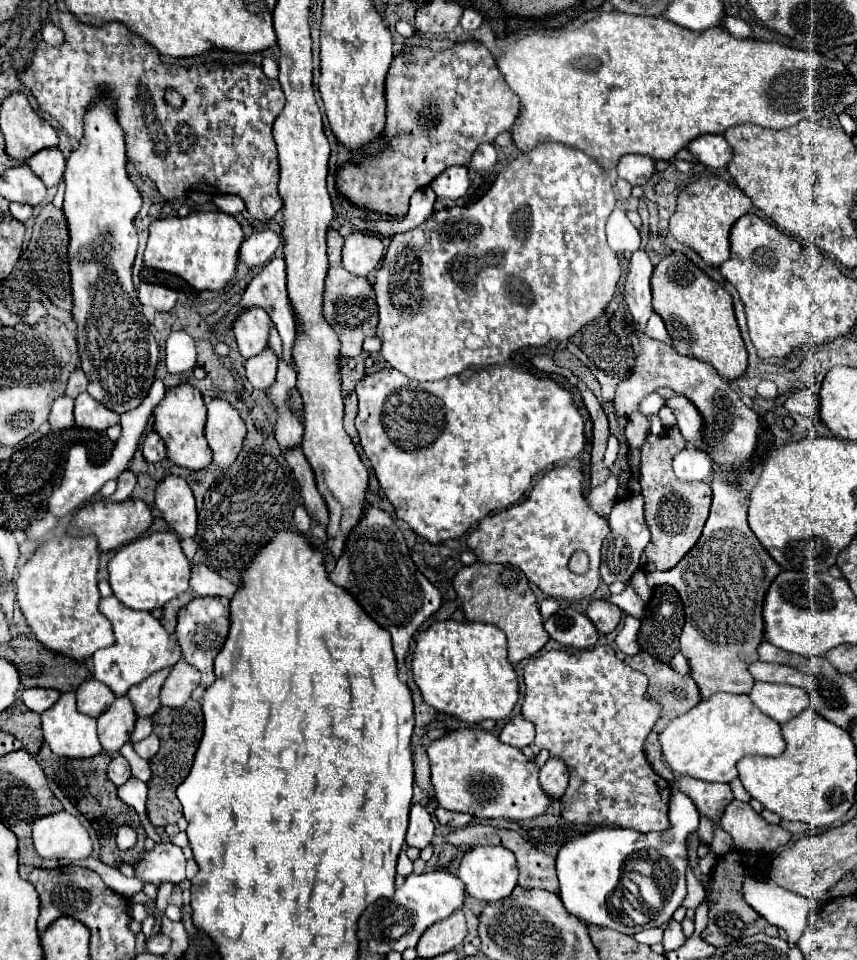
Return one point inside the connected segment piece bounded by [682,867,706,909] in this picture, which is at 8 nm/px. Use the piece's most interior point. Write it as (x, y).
(696, 894)

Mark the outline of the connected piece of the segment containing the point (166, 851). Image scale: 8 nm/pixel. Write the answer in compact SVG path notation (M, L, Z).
M158 843L154 851L144 853L136 865L136 877L142 883L160 885L164 881L182 883L186 879L186 859L180 847L172 843Z

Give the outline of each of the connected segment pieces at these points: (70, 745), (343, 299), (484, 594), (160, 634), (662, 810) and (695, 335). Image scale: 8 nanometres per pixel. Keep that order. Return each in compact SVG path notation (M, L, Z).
M62 693L62 697L48 711L42 713L42 733L44 733L44 741L58 757L86 759L102 753L102 745L96 735L96 719L78 713L74 693Z
M328 229L328 275L324 287L324 317L336 331L340 339L340 353L344 357L356 359L362 353L362 343L366 337L376 335L378 325L378 305L372 285L366 277L356 277L342 267L340 249L344 245L344 237L336 229Z
M474 563L462 567L454 577L454 589L462 599L464 615L474 623L494 623L507 637L508 661L512 665L538 653L550 639L542 625L536 595L530 589L526 575L514 565Z
M114 595L102 597L98 609L112 623L116 643L94 653L94 677L108 685L116 695L126 695L132 685L138 685L158 669L172 667L180 659L180 649L170 641L170 635L164 631L160 621L152 617L152 613L134 611L118 601Z
M596 645L594 649L582 649L576 653L546 651L524 667L524 685L522 715L536 727L534 745L548 749L550 757L562 759L570 769L570 785L560 799L562 817L566 821L578 825L618 825L640 833L670 829L670 783L654 773L644 755L644 739L660 713L658 703L646 699L648 677L644 673L634 671L618 659L612 647Z
M670 253L654 267L652 305L662 315L672 345L680 355L710 363L722 377L740 379L746 373L748 353L740 337L730 293L682 253Z

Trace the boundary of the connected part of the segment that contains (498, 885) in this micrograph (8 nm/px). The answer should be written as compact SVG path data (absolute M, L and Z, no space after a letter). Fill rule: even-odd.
M474 847L462 857L458 877L464 883L466 895L470 895L478 901L492 903L492 901L506 899L514 891L514 887L518 885L516 857L506 847Z

